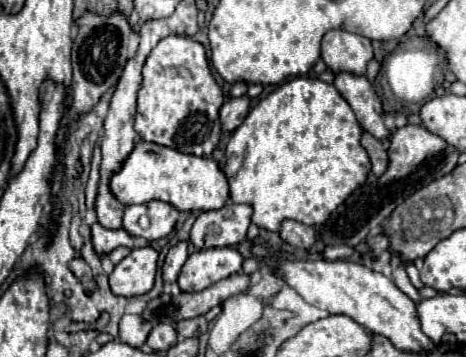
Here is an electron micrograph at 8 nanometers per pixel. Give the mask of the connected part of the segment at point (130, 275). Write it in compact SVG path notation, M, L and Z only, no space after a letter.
M153 247L133 249L129 257L115 265L109 285L115 295L139 297L153 289L157 275L157 251Z

